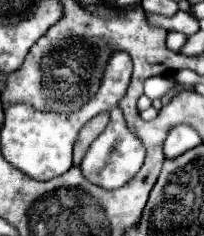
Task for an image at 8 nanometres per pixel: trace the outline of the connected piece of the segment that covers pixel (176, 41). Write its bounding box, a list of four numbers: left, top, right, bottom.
[166,32,186,52]

